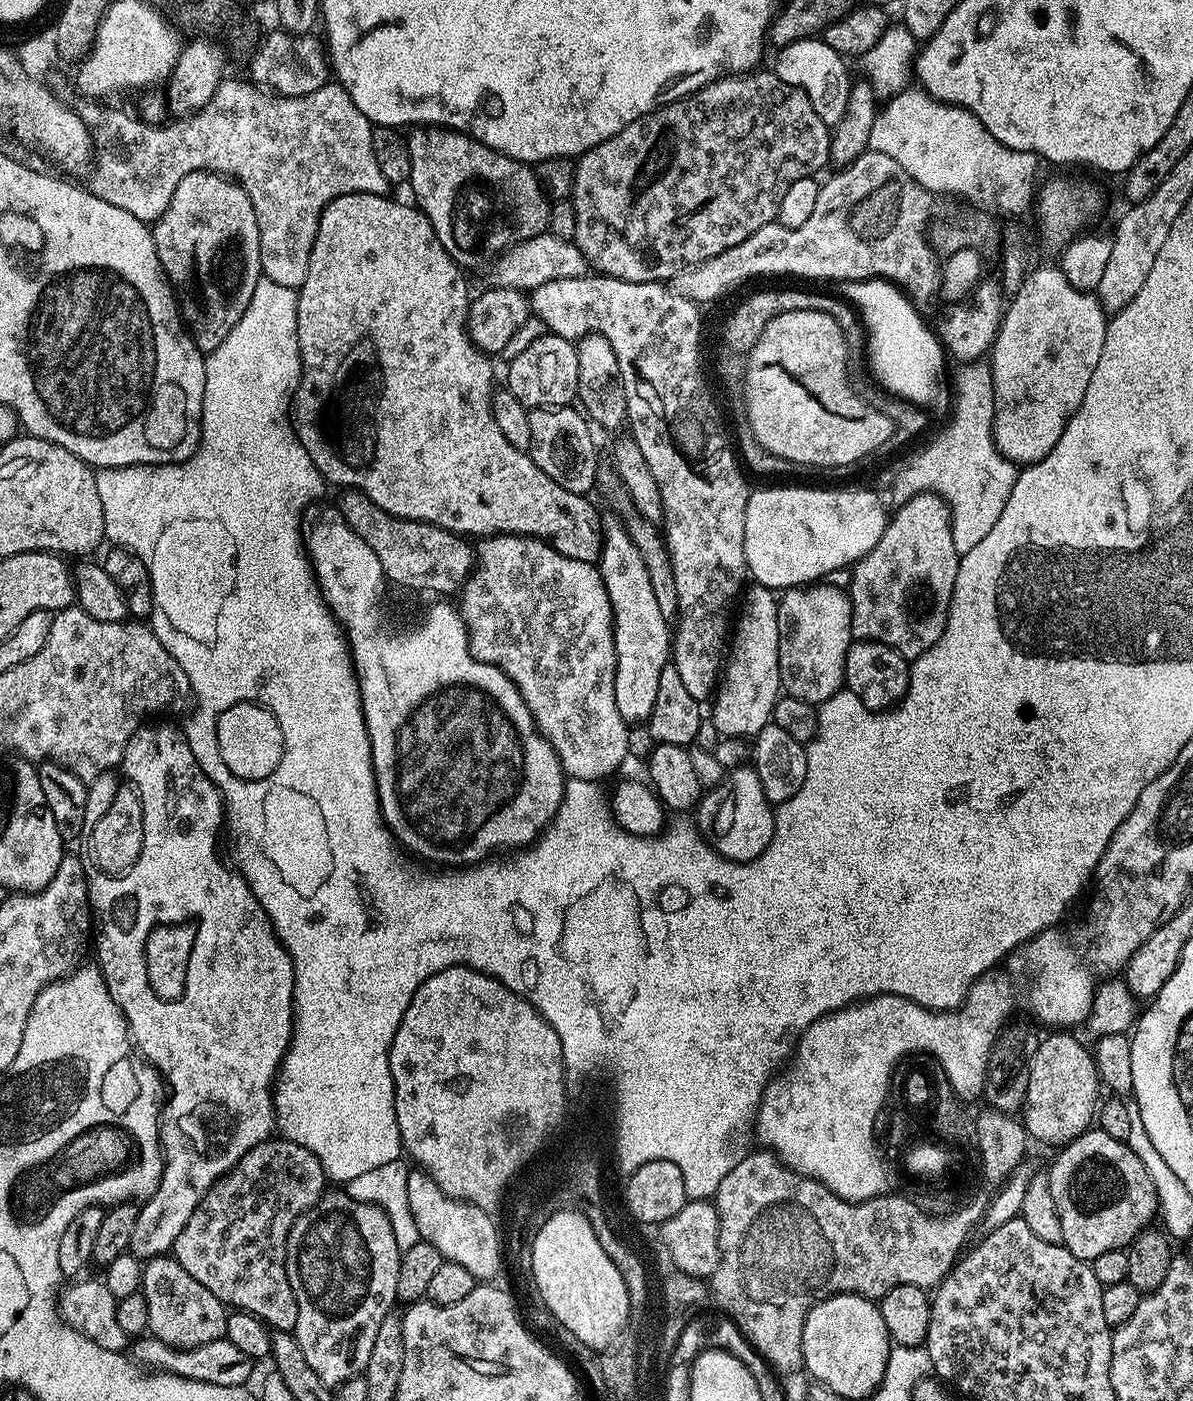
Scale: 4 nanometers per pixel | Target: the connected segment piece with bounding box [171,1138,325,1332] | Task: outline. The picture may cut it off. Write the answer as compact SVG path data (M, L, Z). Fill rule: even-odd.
M283 1138L263 1140L261 1144L249 1149L208 1187L182 1226L176 1241L172 1243L171 1255L180 1263L182 1270L190 1274L190 1278L202 1282L202 1286L206 1286L206 1290L210 1290L210 1294L214 1294L214 1298L218 1298L229 1309L256 1316L269 1329L277 1332L292 1332L296 1326L296 1303L290 1282L271 1246L271 1223L275 1221L275 1214L281 1205L291 1201L294 1194L305 1186L315 1185L324 1179L323 1166L314 1154L310 1154L310 1150L306 1150L306 1146L298 1146L298 1142Z

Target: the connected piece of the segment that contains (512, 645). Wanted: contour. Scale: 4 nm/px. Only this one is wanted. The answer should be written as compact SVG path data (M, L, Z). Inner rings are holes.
M496 534L491 538L484 538L474 548L474 567L468 573L459 589L460 606L458 604L458 617L466 633L468 651L475 660L482 664L502 671L512 680L517 691L520 692L535 730L543 737L545 743L555 752L560 760L561 769L574 780L603 781L603 776L608 776L623 760L629 759L627 750L627 736L629 724L618 714L618 702L614 702L614 678L616 677L616 633L614 631L614 615L612 602L608 597L600 569L596 564L578 562L568 558L556 548L541 538L525 534Z

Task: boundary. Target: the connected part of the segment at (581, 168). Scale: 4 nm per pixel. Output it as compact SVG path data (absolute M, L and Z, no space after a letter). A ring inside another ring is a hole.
M760 71L737 78L721 78L704 88L699 88L690 96L683 96L680 100L655 108L650 114L630 122L630 126L626 126L626 130L622 130L614 138L606 138L606 142L594 146L575 161L576 173L570 197L572 235L578 251L599 275L613 276L619 280L639 284L671 281L677 272L717 256L730 246L736 246L750 234L762 230L762 226L773 223L780 215L780 203L786 195L786 190L790 190L790 186L794 186L798 178L816 176L824 167L829 167L828 155L832 141L830 125L818 118L818 110L801 88L790 86L790 82L782 82L782 78L778 78L775 71Z

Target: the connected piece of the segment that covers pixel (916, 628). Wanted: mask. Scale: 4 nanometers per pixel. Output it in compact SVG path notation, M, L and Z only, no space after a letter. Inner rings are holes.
M928 494L913 496L912 499L905 501L902 507L904 508L900 509L896 516L894 514L889 519L888 529L882 534L878 546L874 546L874 550L870 550L870 554L866 554L862 559L856 561L851 569L852 634L856 640L877 640L878 643L890 646L896 652L901 652L906 658L915 658L921 656L926 650L930 650L930 646L934 646L934 642L938 642L938 638L942 638L944 627L946 626L946 618L948 617L948 607L954 594L954 578L958 578L958 566L960 565L961 557L957 554L954 546L951 515L947 505L939 497L933 497Z

